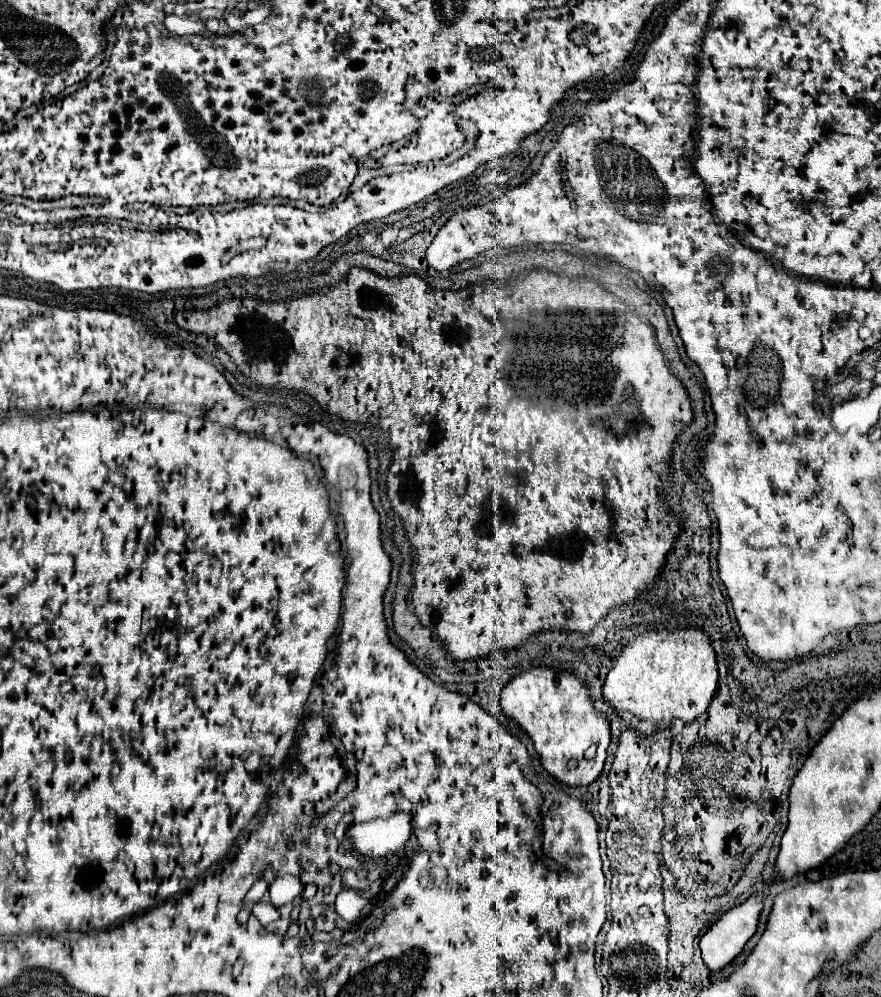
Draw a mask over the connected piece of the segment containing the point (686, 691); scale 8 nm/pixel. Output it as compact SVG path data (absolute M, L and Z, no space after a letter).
M685 628L679 632L645 632L643 636L633 638L621 652L621 656L615 660L615 666L609 670L605 684L603 684L603 700L609 704L625 722L631 730L643 734L643 736L653 736L655 730L665 730L671 726L671 722L677 718L685 724L691 720L699 718L711 704L715 690L717 690L717 662L715 662L715 652L711 648L709 638L695 628Z

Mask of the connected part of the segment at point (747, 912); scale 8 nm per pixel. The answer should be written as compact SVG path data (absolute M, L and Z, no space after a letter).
M751 896L743 904L725 912L701 936L699 946L703 952L703 962L711 972L723 970L741 954L743 946L757 930L759 914L757 896Z

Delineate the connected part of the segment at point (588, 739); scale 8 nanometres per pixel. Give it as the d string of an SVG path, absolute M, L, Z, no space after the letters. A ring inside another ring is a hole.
M531 668L515 676L501 692L499 700L503 716L511 718L529 734L541 758L543 768L567 786L587 786L599 778L607 760L607 746L611 730L607 718L593 708L585 682L567 672L553 672L551 668ZM589 746L597 746L593 758L585 758Z

